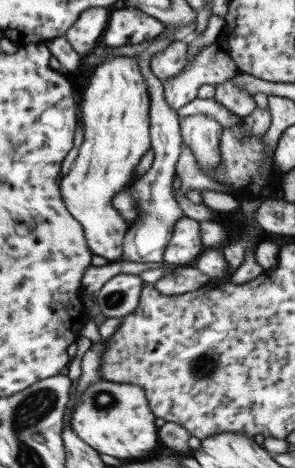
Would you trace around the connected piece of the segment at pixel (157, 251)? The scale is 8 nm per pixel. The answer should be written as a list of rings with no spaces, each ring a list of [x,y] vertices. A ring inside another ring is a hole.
[[[171,40],[153,41],[151,44],[134,56],[137,66],[142,72],[145,82],[148,84],[149,95],[149,137],[150,146],[153,150],[153,161],[149,169],[143,175],[135,178],[125,188],[128,190],[136,210],[136,217],[129,222],[129,226],[125,231],[122,240],[122,256],[121,261],[136,263],[160,263],[163,262],[163,251],[167,242],[171,238],[174,224],[176,220],[180,220],[183,216],[182,210],[179,208],[178,202],[172,195],[171,181],[174,178],[176,160],[180,153],[180,146],[183,144],[180,137],[179,118],[177,113],[166,105],[162,80],[155,78],[149,69],[149,60],[151,56],[155,56],[155,52],[163,50],[165,46],[169,46]]]

